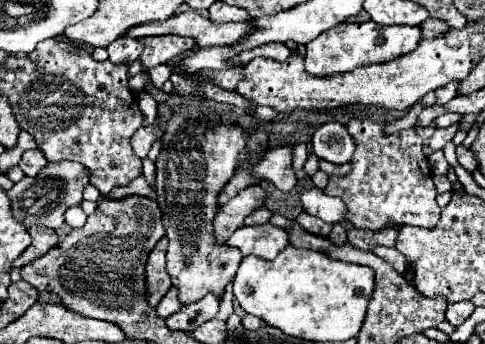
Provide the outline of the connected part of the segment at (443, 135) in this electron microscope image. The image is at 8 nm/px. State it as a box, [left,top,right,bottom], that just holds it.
[424,125,460,155]

